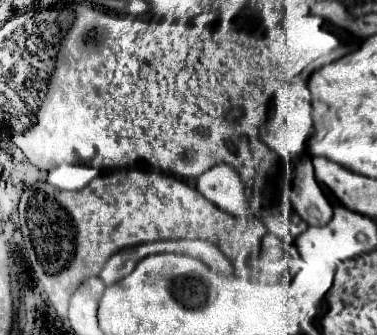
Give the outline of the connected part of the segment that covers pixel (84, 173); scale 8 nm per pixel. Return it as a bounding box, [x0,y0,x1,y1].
[47,164,99,190]

